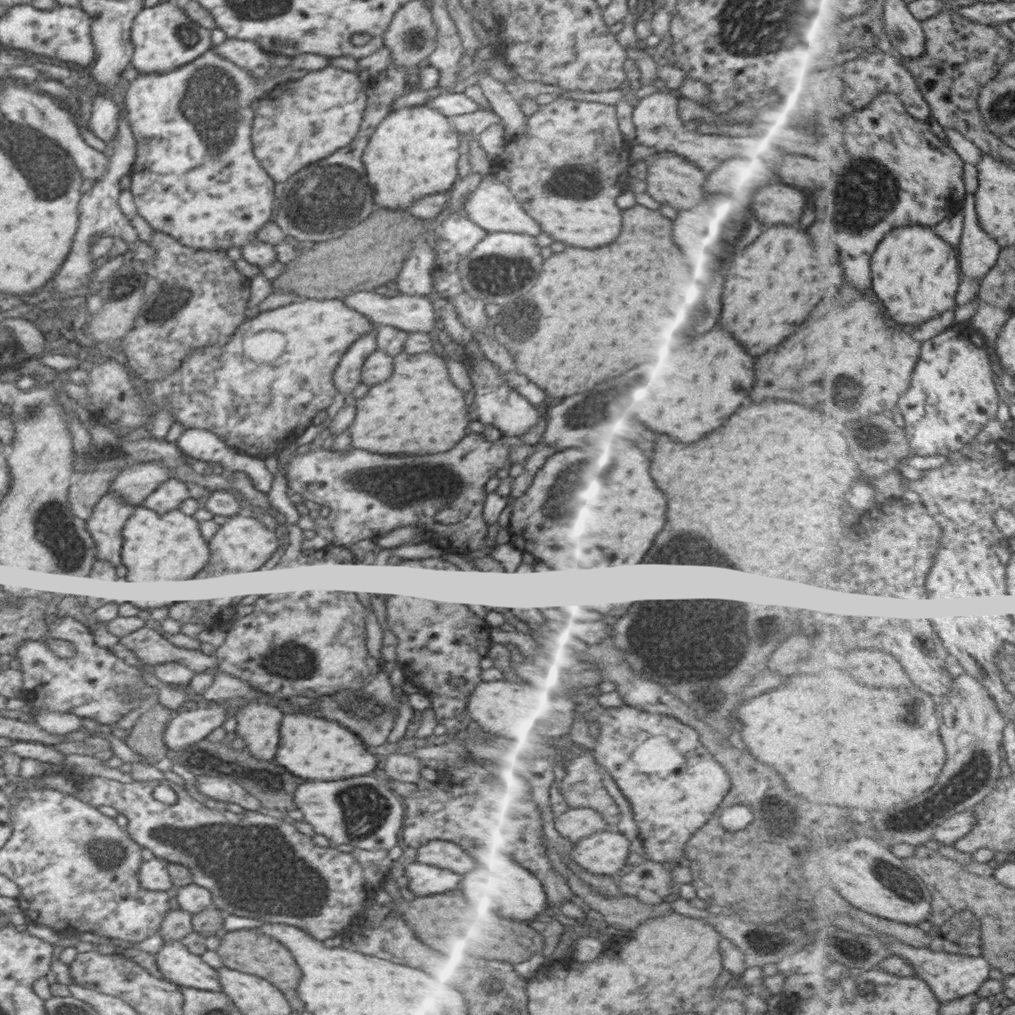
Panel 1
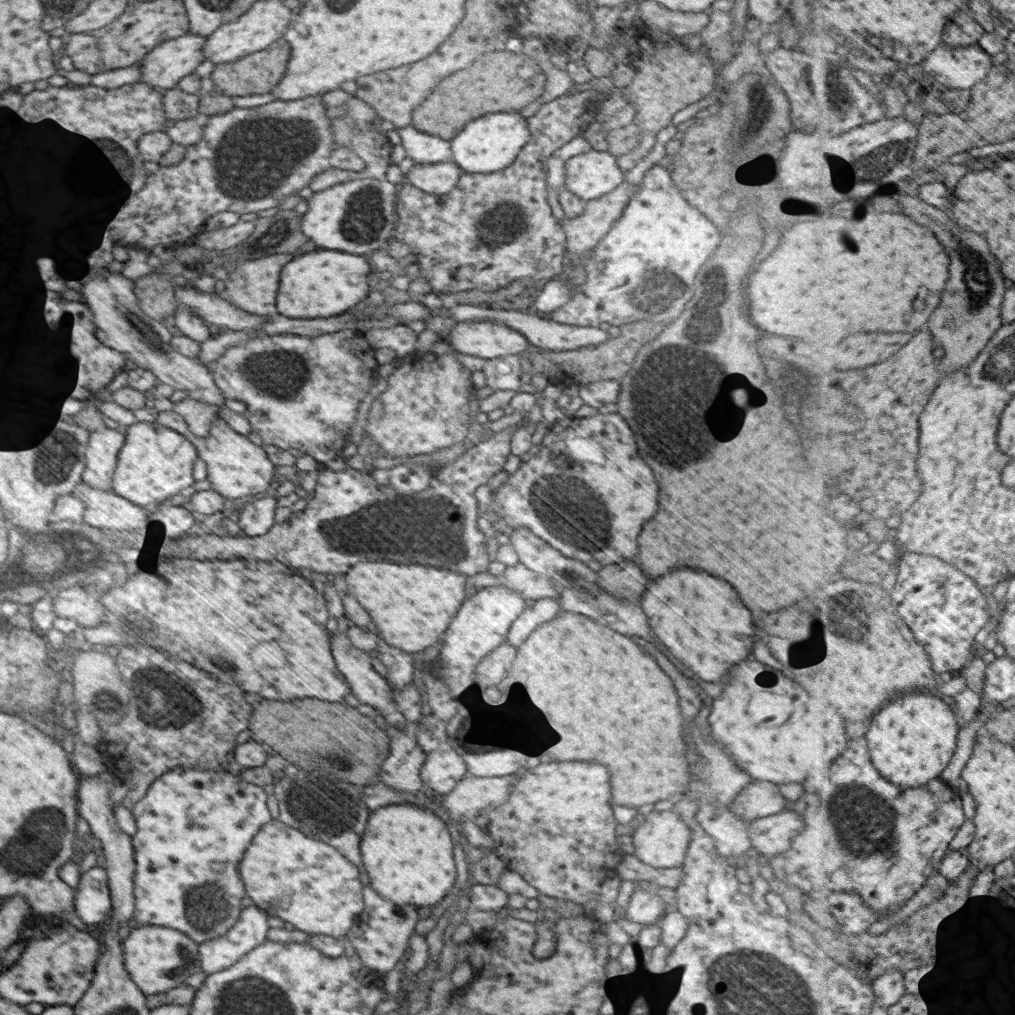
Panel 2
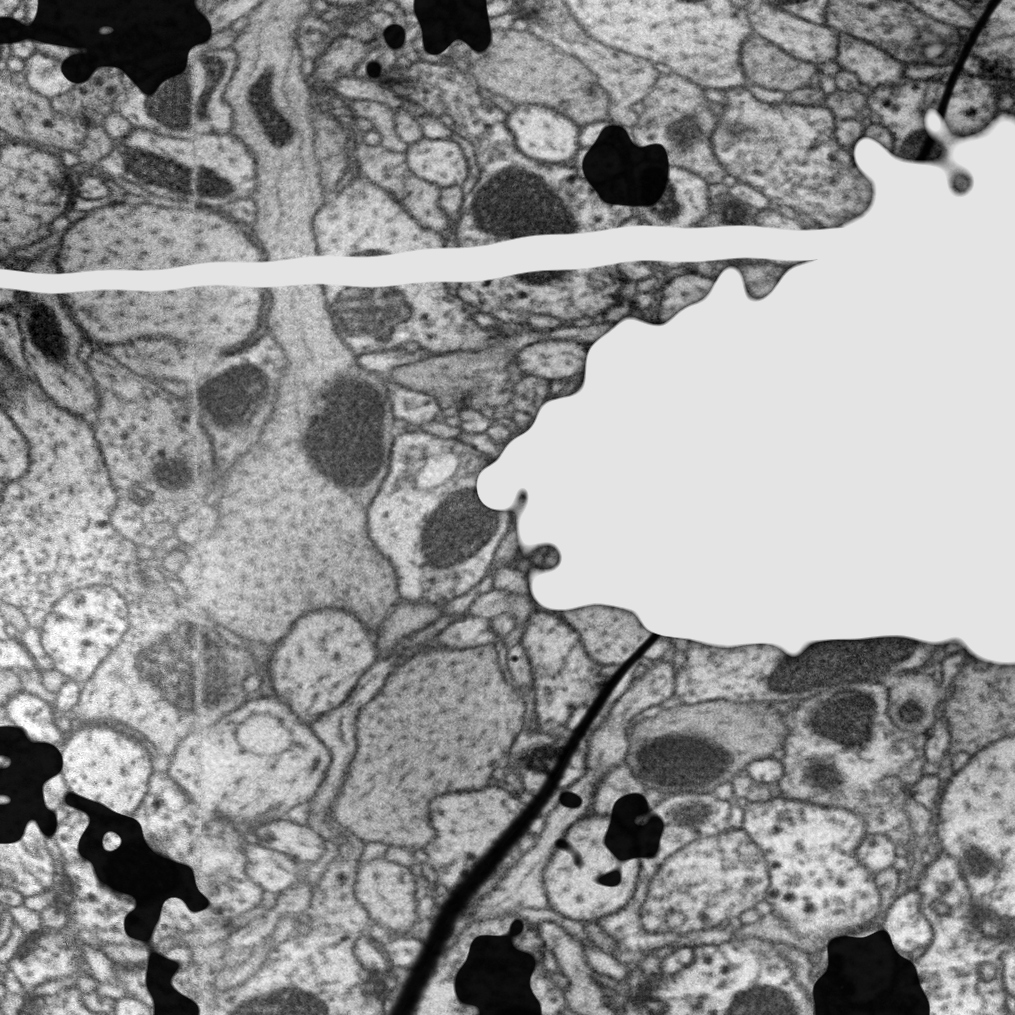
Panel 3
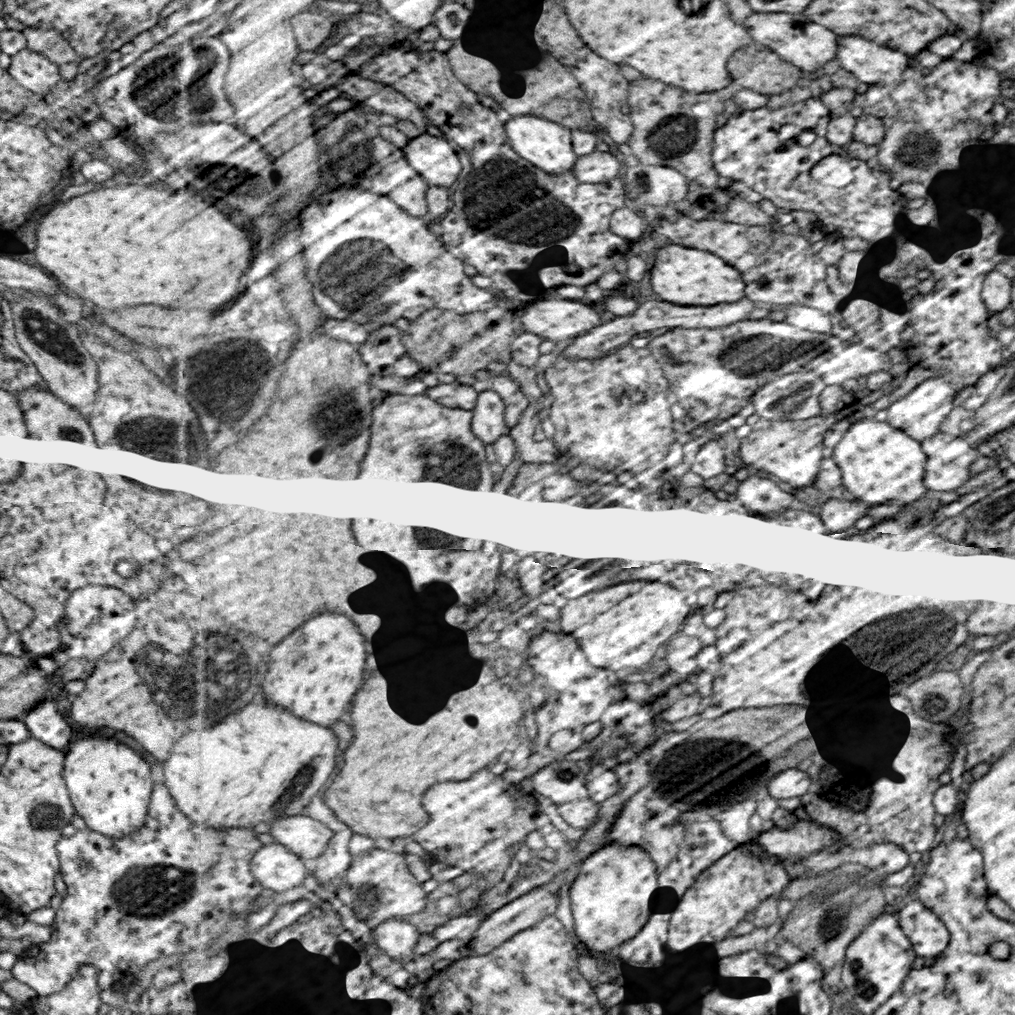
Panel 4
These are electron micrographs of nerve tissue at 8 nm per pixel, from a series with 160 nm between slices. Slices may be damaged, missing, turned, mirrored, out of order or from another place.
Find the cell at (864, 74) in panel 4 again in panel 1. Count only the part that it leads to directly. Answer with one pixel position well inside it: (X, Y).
(173, 963)

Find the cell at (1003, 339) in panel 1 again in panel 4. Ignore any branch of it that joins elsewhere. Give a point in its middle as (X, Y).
(43, 723)

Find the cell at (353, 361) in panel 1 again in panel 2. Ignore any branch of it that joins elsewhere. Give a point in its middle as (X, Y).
(369, 689)

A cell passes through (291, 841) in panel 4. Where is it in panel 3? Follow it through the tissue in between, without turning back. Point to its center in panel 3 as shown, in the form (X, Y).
(303, 844)

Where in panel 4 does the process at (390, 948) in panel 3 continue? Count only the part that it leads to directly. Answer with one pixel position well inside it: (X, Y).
(399, 939)

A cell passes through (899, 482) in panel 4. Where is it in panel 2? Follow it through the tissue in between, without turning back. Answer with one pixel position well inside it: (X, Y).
(154, 465)

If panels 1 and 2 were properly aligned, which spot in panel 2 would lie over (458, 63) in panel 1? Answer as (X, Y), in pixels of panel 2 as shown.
(456, 939)

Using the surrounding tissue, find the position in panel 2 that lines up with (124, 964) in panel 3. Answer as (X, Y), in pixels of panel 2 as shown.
(898, 951)

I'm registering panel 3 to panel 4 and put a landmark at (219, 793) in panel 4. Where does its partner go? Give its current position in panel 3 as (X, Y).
(220, 801)

